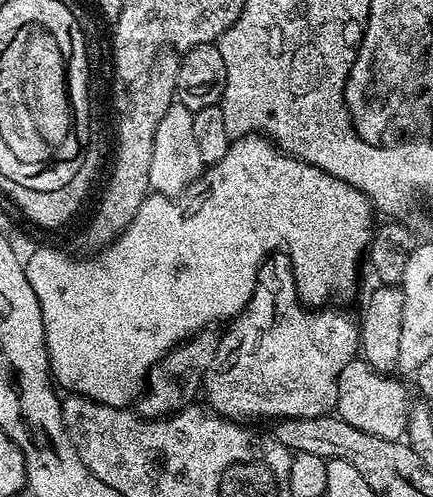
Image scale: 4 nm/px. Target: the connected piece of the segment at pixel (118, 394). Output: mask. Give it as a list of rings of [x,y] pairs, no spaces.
[[[249,135],[233,140],[231,147],[222,155],[218,163],[207,166],[202,176],[195,182],[194,188],[183,197],[167,197],[161,193],[149,192],[146,200],[138,207],[138,211],[121,233],[99,250],[97,257],[71,257],[60,249],[36,249],[24,261],[26,279],[30,279],[30,287],[34,287],[34,295],[38,295],[38,307],[42,307],[42,323],[48,348],[48,367],[52,380],[61,390],[69,394],[85,397],[110,407],[123,409],[131,406],[141,396],[148,380],[148,373],[160,360],[171,353],[175,345],[180,345],[201,329],[215,326],[215,321],[227,322],[243,311],[246,303],[252,297],[256,286],[256,276],[260,265],[267,257],[272,256],[281,247],[286,250],[286,256],[292,262],[292,274],[296,280],[296,294],[300,296],[300,304],[309,307],[324,307],[335,297],[348,297],[356,289],[356,268],[360,265],[360,256],[365,256],[366,250],[372,244],[374,222],[372,223],[374,206],[369,197],[355,189],[350,183],[343,181],[324,169],[314,167],[287,153],[280,152],[267,137]]]

